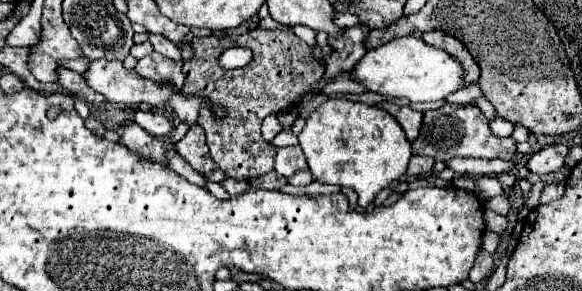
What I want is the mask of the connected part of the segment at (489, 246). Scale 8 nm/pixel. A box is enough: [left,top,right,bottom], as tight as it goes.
[481,231,499,253]

